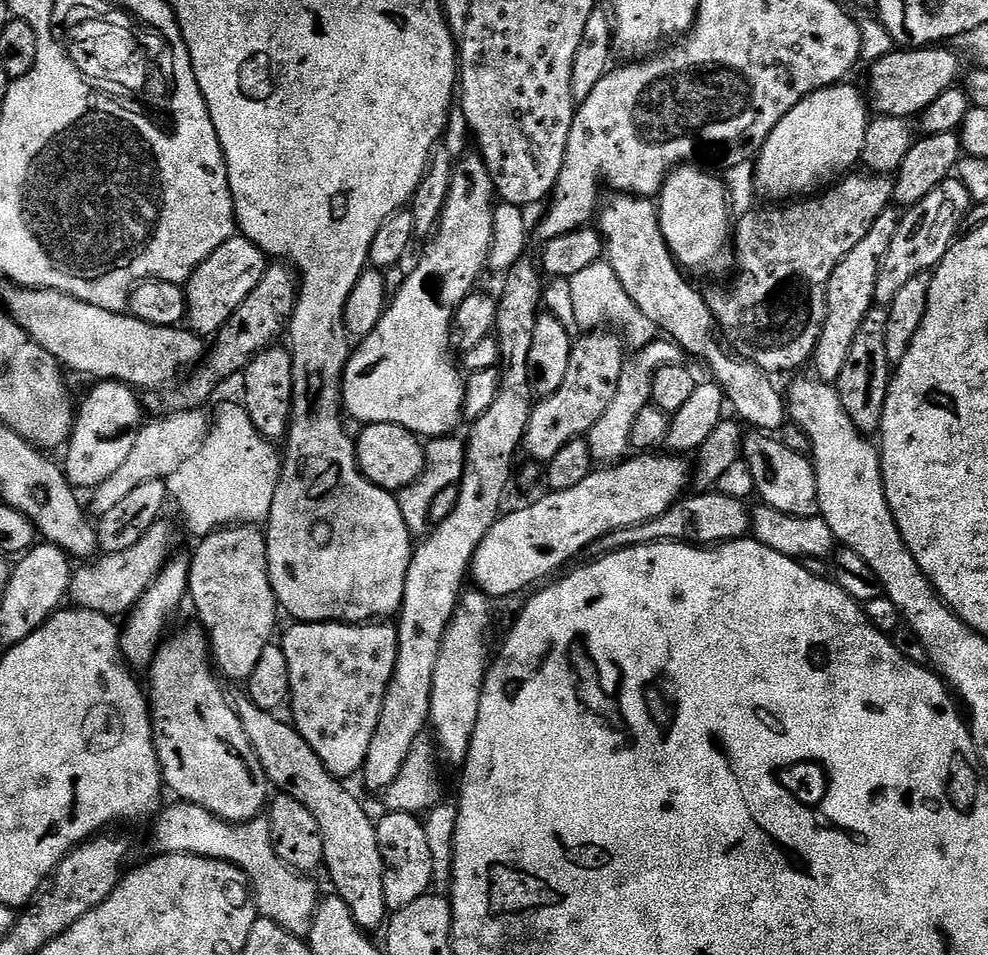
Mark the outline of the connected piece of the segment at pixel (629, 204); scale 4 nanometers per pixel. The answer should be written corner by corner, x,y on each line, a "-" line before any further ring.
616,194
611,197
613,200
608,205
605,203
598,212
598,231
604,237
606,249
606,263
618,274
618,282
626,289
626,294
634,298
634,306
654,322
654,326
667,339
673,340
679,348
684,349
689,357
701,356
706,367
712,371
711,379
720,385
724,391
724,399
737,412
745,425
757,431
776,432
786,422
786,396
783,391
776,389
776,384
771,375
760,369
754,362
742,360
733,354
723,343
712,337
714,333
715,320
712,311
708,306
705,293
699,292
690,281
687,280
672,252
666,246
666,238
662,238
662,226
660,225
660,214
657,205
647,196
629,196
627,194

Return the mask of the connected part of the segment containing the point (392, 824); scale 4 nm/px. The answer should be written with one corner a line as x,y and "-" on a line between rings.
385,811
384,817
376,820
376,838
382,858
382,890
386,896
389,910
410,906
418,898
429,895
432,888
432,871
434,862
430,858
430,844
421,817
404,812

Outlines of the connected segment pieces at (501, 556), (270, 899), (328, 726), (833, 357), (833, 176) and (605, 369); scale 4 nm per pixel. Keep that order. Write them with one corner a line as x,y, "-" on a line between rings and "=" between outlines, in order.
636,454
624,458
615,466
604,466
601,472
592,470
578,486
561,492
549,491
529,508
520,508
517,512
501,515
496,525
489,530
486,538
478,546
472,559
470,580
479,591
489,598
495,596
512,596
523,588
531,589
539,585
543,576
551,577
559,573
567,560
572,560
583,548
591,549
603,536
630,526
650,522
658,514
670,510
670,506
685,495
684,487
690,484
690,464
680,454
=
177,799
172,803
176,804
170,805
168,809
165,807
155,817
156,825
152,828
153,853
190,854
211,860
224,860
235,868
241,868
254,893
257,913
263,919
282,926
282,930
290,934
307,937
318,907
316,884
311,875
287,868
280,861
272,844
272,828
267,819
257,818
247,820
244,824
232,824
194,802
=
338,620
322,622
289,623
284,632
284,640
279,641
280,649
286,654
286,666
290,670
290,708
291,723
295,724
298,734
306,738
310,750
322,758
322,766
337,778
348,778
364,767
366,750
378,730
378,718
382,714
382,698
386,698
386,686
394,674
398,658
398,634
392,622
365,622
345,624
=
896,206
882,210
874,226
870,226
866,238
860,239
858,246
854,246
854,250
850,250
850,254
838,262
834,274
830,274
828,309
814,353
815,375
825,382
835,382
838,374
842,374
846,354
850,354
850,345
858,335
858,326
862,326
862,318
866,318
868,311
876,304
878,270
882,258
886,258
886,250
890,250
890,242
894,242
894,234
898,234
901,215
901,209
=
848,82
834,84
830,88
823,88
814,94
810,94
766,138
766,142
760,148
755,157
756,165
756,190
761,197
768,202
792,202
797,198
808,198
821,190
827,189
833,182
839,181
845,174
853,171
852,167
860,164
862,154
862,142
866,142
866,130
870,119
870,108
860,97
856,88
851,88
=
588,330
581,336
584,337
581,340
579,337
572,345
570,362
566,365
566,379
562,381
562,386
558,386
554,394
533,403
522,448
536,460
549,462
571,440
587,437
594,422
606,414
606,406
610,406
618,391
618,377
622,374
626,359
625,341
612,330

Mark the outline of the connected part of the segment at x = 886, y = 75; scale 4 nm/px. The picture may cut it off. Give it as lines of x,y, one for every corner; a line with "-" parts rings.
916,46
911,50
913,52
893,50
870,64
870,70
872,70
872,100
870,96
870,108
873,113
882,116
919,117
920,113
926,110
926,106
930,106
930,102
934,102
934,98
938,98
938,94
942,94
948,88
953,87
961,79
960,61
962,60
951,47

